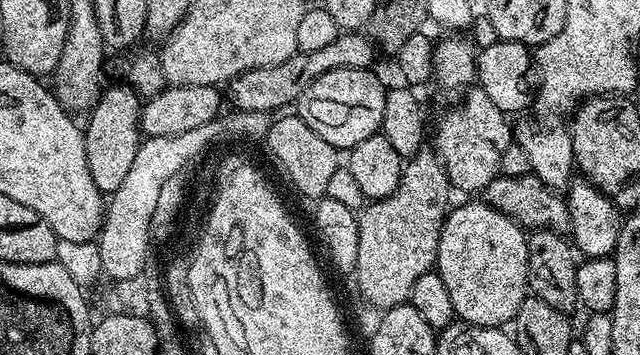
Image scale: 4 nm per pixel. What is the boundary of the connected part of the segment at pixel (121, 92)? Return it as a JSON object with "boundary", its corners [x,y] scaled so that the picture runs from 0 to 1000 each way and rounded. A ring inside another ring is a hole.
{"boundary":[[[173,242],[167,256],[159,256],[161,279],[150,293],[148,313],[144,315],[136,355],[133,344],[130,366],[133,451],[139,451],[139,496],[145,496],[145,518],[152,518],[163,552],[173,552],[194,515],[220,403],[220,276],[209,251],[192,242]]]}

